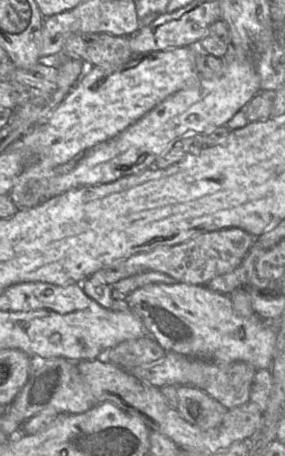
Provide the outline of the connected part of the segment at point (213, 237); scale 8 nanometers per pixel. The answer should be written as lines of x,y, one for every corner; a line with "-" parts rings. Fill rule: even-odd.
226,228
198,234
177,245
157,246
149,251
137,253
92,275
102,283
112,286
121,279
145,272
157,271
169,275
179,283
206,286
213,278
232,272
249,252
254,237
240,228

